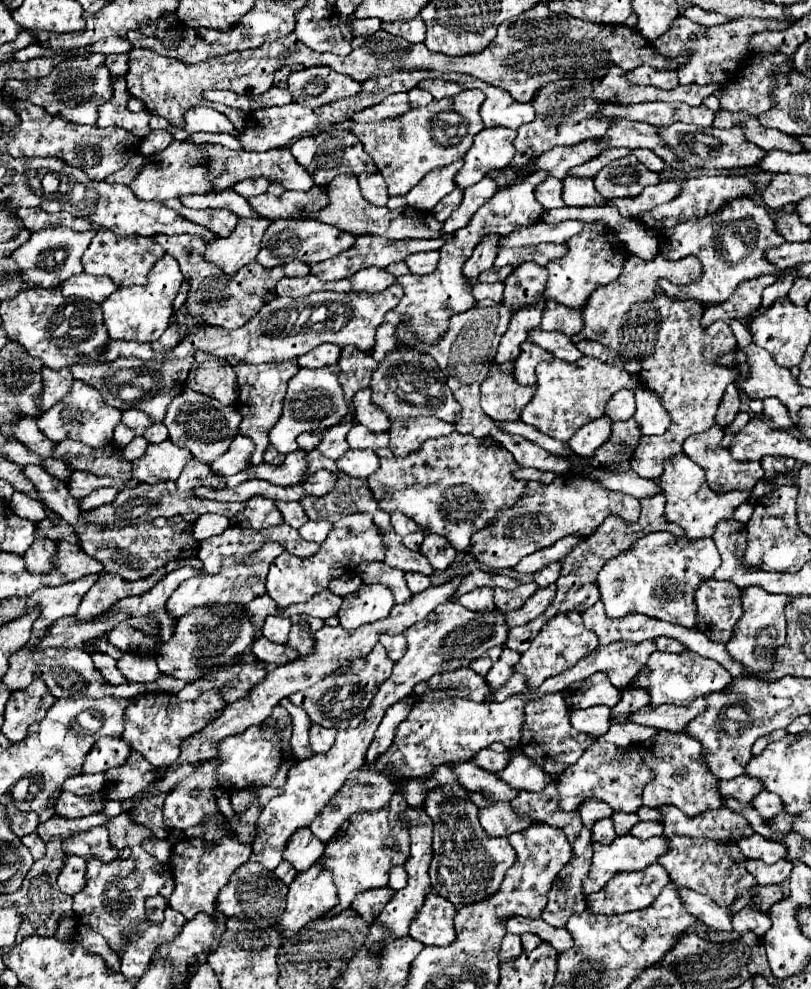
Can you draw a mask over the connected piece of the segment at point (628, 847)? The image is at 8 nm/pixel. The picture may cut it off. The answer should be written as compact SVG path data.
M618 836L614 842L610 844L600 844L600 842L594 842L594 856L592 856L592 866L590 866L590 874L582 886L584 894L590 894L590 892L598 892L602 890L602 886L606 886L606 882L610 880L612 874L616 872L630 872L630 870L644 870L646 866L658 862L658 858L662 854L666 854L670 850L668 846L668 840L664 836L654 836L654 838L648 838L648 840L640 840L640 838L634 838L634 836Z

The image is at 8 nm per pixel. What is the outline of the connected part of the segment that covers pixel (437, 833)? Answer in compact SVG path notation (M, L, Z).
M450 782L446 790L438 792L440 794L430 794L430 798L426 798L426 812L434 818L434 862L430 864L432 892L460 906L482 902L500 890L508 868L516 864L514 848L508 838L486 836L478 822L478 808L466 802L466 788Z

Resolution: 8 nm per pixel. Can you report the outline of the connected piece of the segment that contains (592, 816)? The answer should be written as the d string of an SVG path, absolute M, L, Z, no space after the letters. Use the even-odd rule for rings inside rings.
M586 800L586 802L582 802L578 812L580 812L580 818L586 828L590 828L592 822L596 822L596 820L608 818L610 814L614 814L614 810L602 800Z

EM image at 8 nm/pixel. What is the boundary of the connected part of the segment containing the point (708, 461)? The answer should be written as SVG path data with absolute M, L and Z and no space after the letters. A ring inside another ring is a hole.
M712 426L710 430L702 432L702 434L694 434L684 442L684 452L698 462L704 470L706 470L706 480L708 486L712 486L712 490L718 492L728 492L728 490L752 490L756 486L758 480L762 480L764 470L760 466L760 462L738 462L734 458L730 458L730 454L726 454L726 448L720 446L724 432L720 426Z

